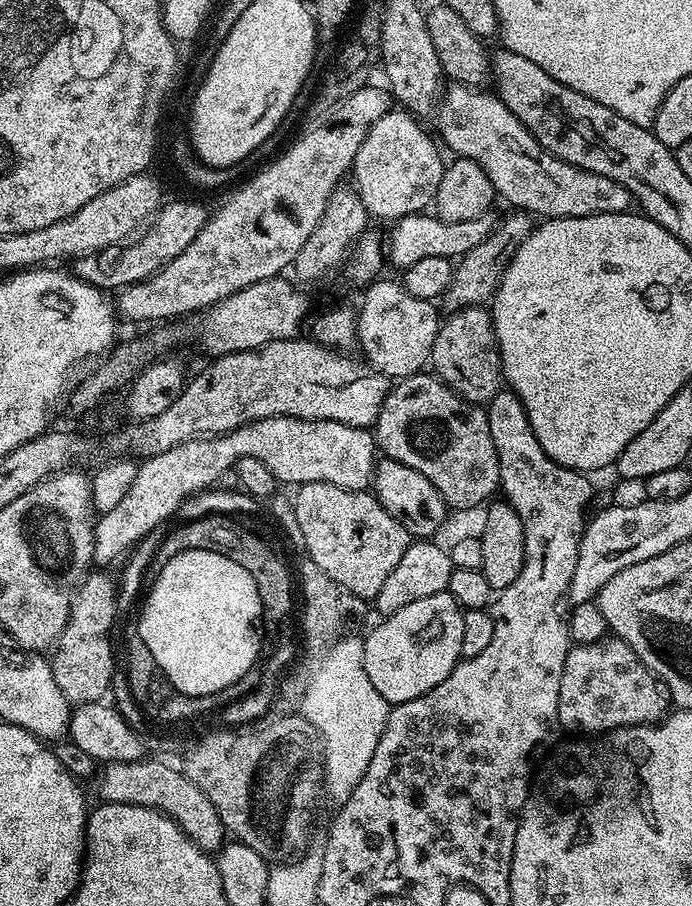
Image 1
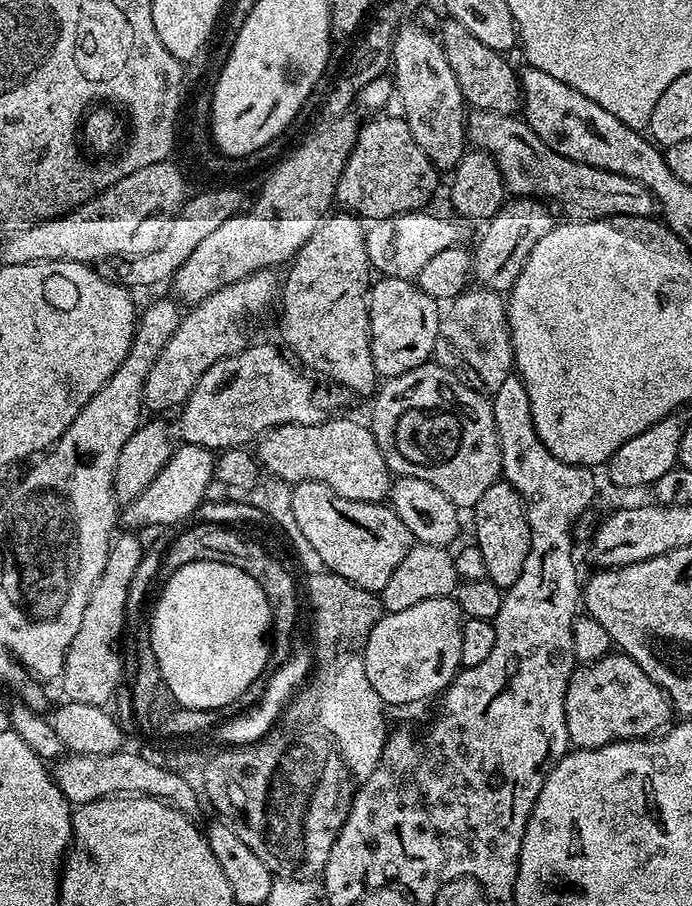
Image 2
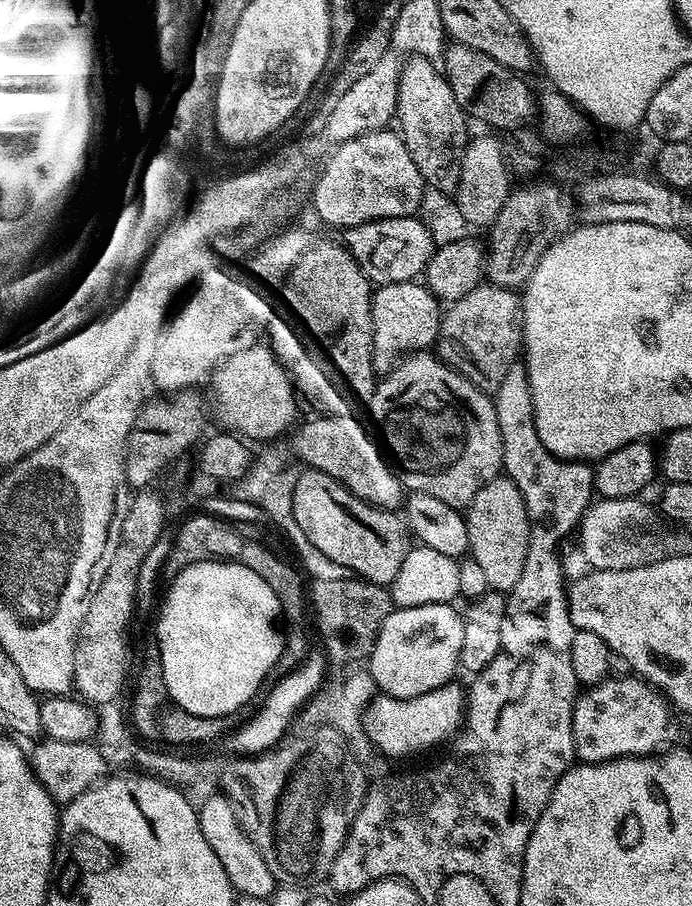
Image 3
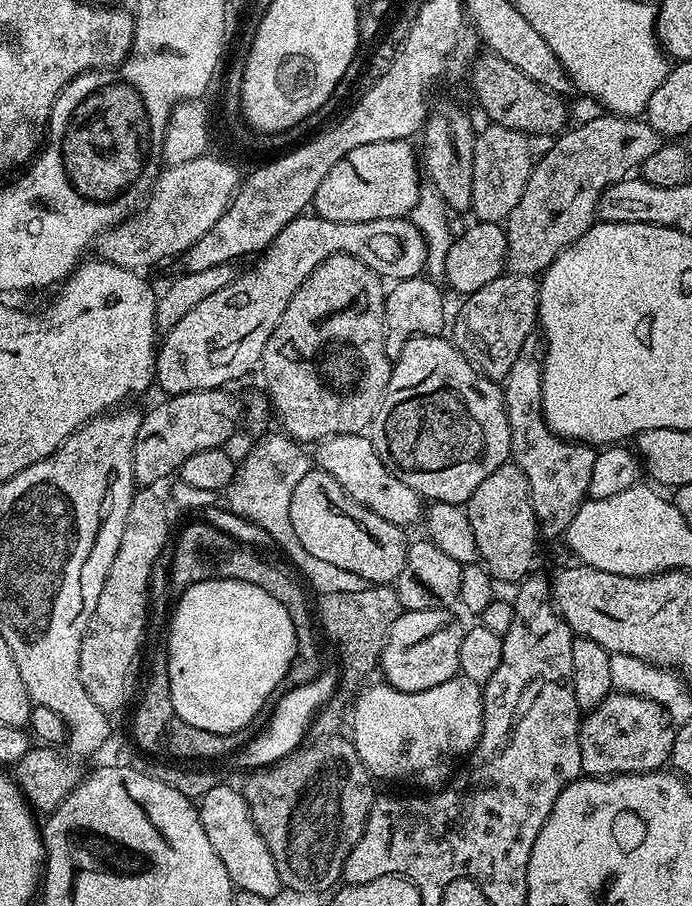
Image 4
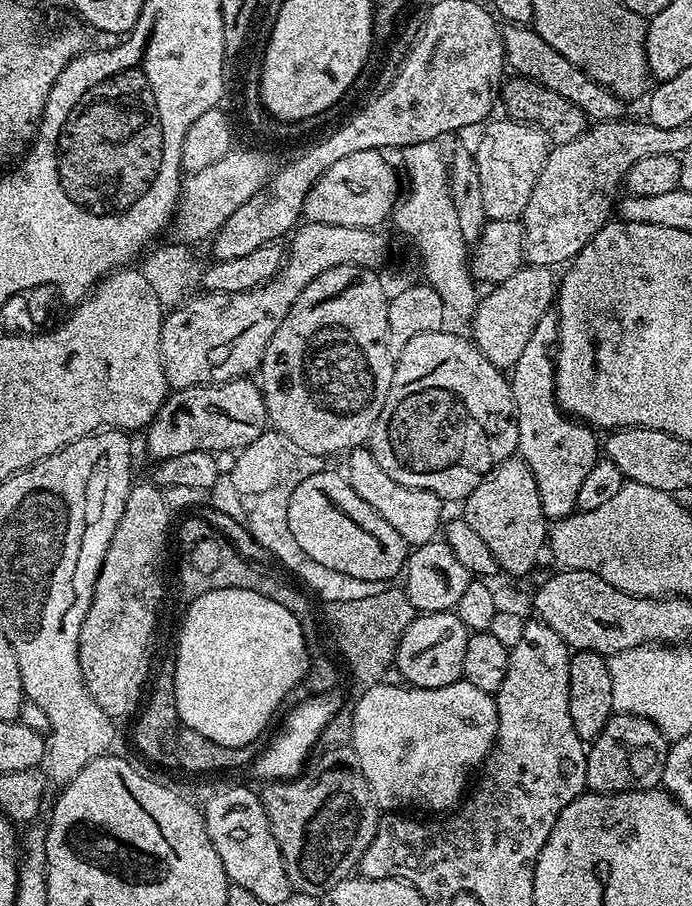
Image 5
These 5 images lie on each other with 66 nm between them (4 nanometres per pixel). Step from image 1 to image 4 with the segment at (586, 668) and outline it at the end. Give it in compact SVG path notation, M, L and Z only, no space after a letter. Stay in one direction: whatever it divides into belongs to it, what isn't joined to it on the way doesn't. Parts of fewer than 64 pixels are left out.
M613 690L580 721L580 771L588 778L661 771L671 761L675 737L676 728L662 706Z

